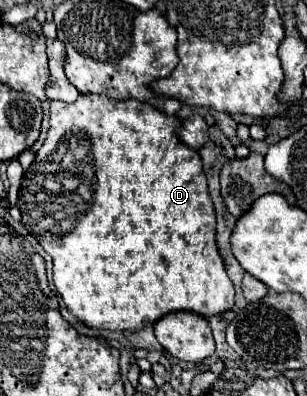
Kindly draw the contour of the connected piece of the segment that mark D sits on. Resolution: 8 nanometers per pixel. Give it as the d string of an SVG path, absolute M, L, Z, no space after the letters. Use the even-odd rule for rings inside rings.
M80 94L76 102L64 104L54 100L50 106L50 132L44 146L36 152L36 160L30 164L22 178L22 188L18 196L18 208L22 212L22 224L28 232L38 240L38 244L52 256L52 278L58 294L62 296L68 312L86 324L88 328L96 330L116 330L116 332L138 332L148 324L158 322L162 316L170 312L194 312L204 318L224 314L234 306L234 286L224 270L224 262L218 254L216 246L216 216L214 206L208 194L206 176L202 170L202 162L196 150L184 146L178 136L176 128L180 120L176 116L168 116L158 112L154 106L144 102L128 102L128 100L112 100L108 96L96 94ZM52 152L62 154L64 158L58 164L60 170L52 170Z

